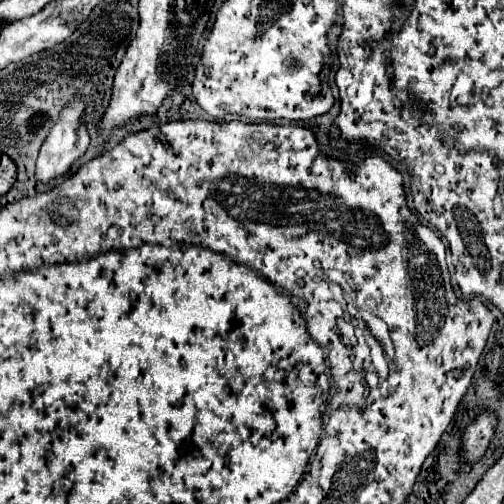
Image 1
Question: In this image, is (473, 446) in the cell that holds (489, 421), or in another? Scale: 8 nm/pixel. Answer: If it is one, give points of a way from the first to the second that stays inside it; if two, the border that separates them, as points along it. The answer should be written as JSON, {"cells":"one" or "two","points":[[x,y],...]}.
{"cells":"one","points":[[476,430]]}

